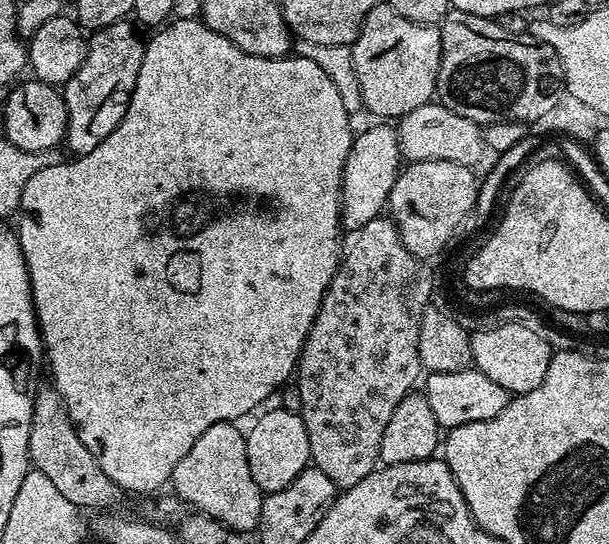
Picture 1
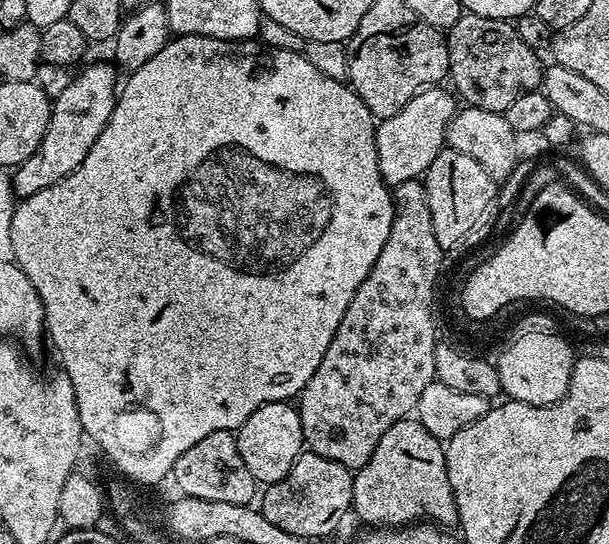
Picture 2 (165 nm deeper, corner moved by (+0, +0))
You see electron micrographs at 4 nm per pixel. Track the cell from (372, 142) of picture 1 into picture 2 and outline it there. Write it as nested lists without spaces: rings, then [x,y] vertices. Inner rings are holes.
[[[429,86],[419,92],[398,114],[379,121],[376,125],[378,170],[384,183],[395,186],[407,180],[423,177],[425,170],[438,158],[446,146],[448,124],[458,111],[458,100],[447,87]]]

